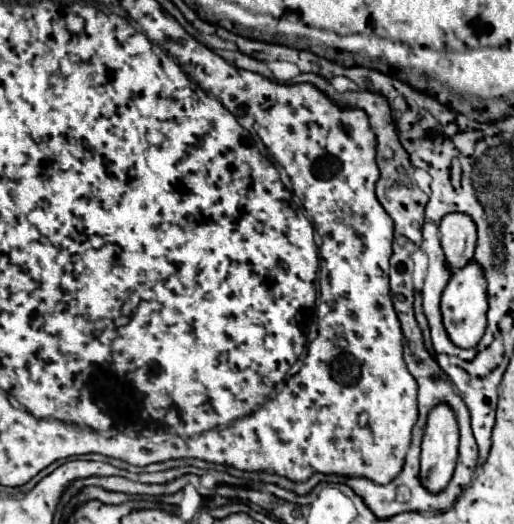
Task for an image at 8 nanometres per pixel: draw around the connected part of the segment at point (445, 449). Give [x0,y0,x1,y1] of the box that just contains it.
[422,403,458,491]

